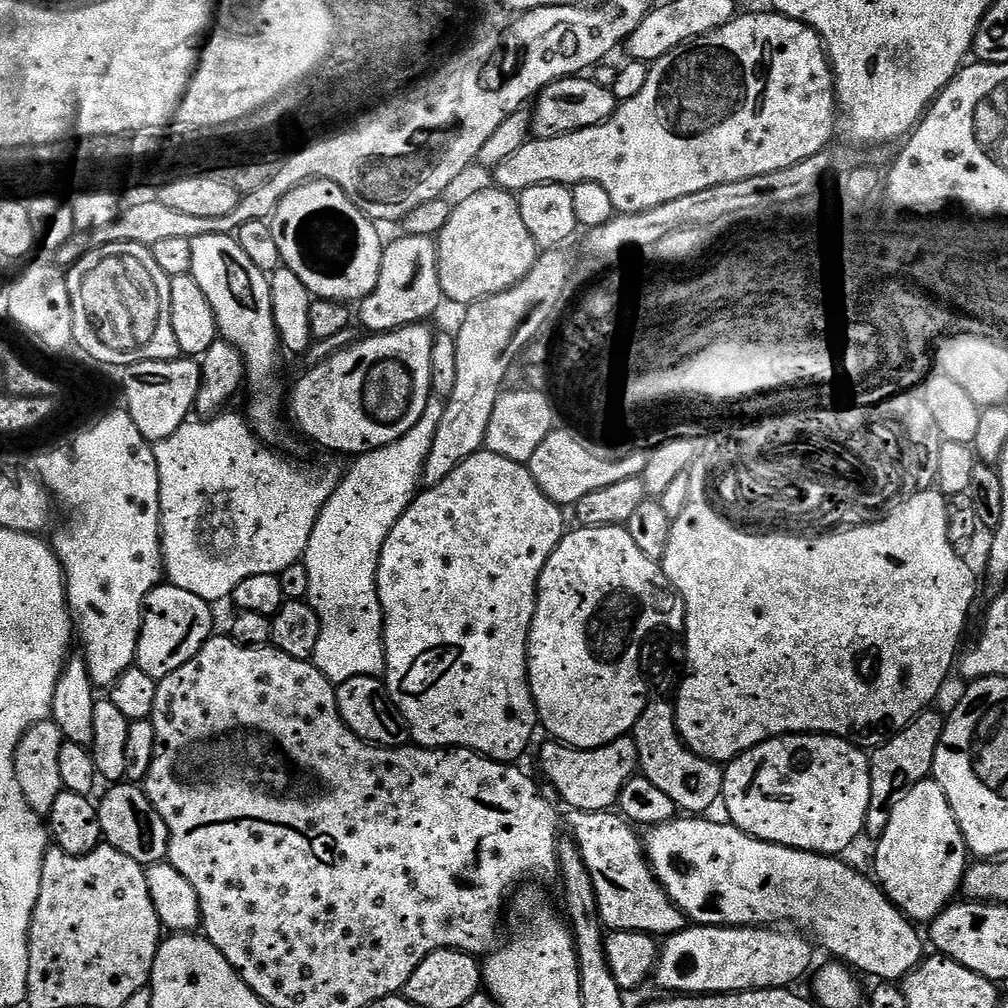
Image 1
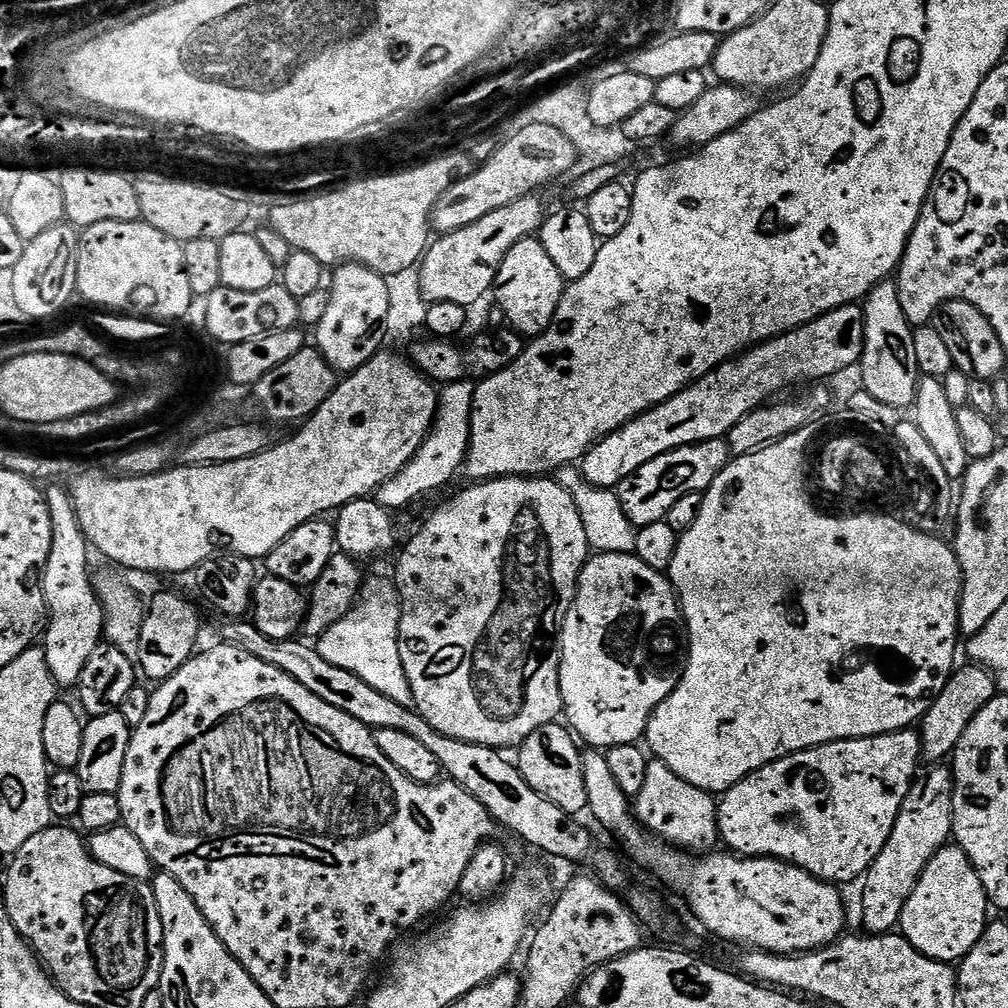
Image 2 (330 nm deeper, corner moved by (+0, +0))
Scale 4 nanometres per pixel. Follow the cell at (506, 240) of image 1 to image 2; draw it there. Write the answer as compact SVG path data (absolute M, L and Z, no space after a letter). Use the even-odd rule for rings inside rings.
M529 238L518 242L514 250L502 258L490 296L496 299L501 314L509 320L505 321L515 331L525 338L535 338L550 326L558 310L558 302L562 302L565 287L565 278L558 274L558 266L554 266L550 254L546 254L546 246L542 246L539 238Z

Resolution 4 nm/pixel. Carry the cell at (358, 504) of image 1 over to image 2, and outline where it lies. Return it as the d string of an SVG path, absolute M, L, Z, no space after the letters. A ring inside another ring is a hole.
M372 576L368 580L367 577L348 613L318 637L318 647L330 666L342 666L342 670L358 674L366 686L374 686L378 694L386 694L393 702L402 706L412 704L410 682L400 653L400 597L396 595L396 585L391 579Z

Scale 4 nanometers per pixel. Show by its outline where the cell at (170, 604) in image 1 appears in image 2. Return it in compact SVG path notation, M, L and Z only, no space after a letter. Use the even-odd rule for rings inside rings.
M160 592L152 601L147 601L144 613L144 625L142 626L142 638L140 639L140 655L138 668L152 679L152 682L163 682L171 678L187 660L197 651L196 643L200 640L200 616L180 596L172 592Z

